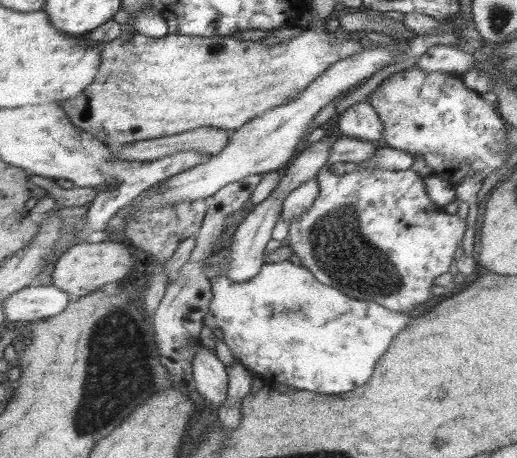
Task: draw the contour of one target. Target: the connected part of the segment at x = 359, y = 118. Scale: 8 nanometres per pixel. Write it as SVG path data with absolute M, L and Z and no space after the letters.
M366 99L346 108L337 121L339 136L364 141L378 141L382 136L382 121Z

